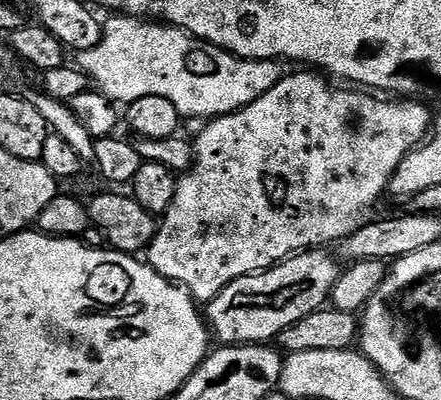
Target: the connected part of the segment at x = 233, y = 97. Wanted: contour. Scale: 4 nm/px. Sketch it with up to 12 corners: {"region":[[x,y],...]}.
{"region":[[111,16],[78,55],[116,104],[223,118],[279,83],[158,20]]}

